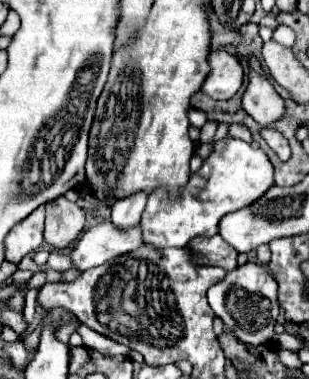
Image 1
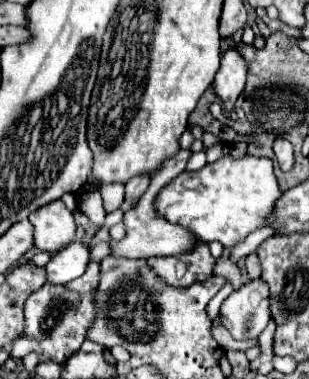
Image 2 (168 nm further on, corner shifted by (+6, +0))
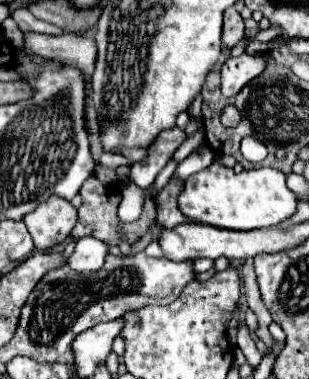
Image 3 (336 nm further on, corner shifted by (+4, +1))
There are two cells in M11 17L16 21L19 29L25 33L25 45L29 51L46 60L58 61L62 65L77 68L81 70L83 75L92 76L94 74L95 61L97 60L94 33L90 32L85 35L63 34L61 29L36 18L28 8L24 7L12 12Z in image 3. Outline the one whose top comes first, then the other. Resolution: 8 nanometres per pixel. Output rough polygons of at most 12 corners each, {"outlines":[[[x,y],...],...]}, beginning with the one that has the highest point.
{"outlines":[[[28,8],[11,13],[25,34],[59,36],[63,31],[34,16]],[[92,32],[59,36],[28,33],[29,51],[94,74]]]}

